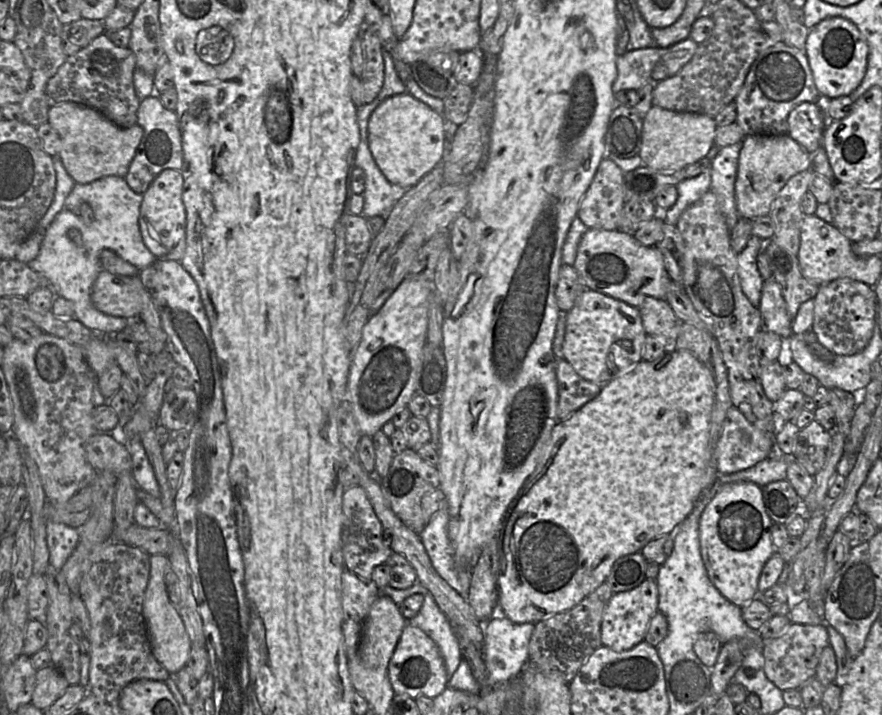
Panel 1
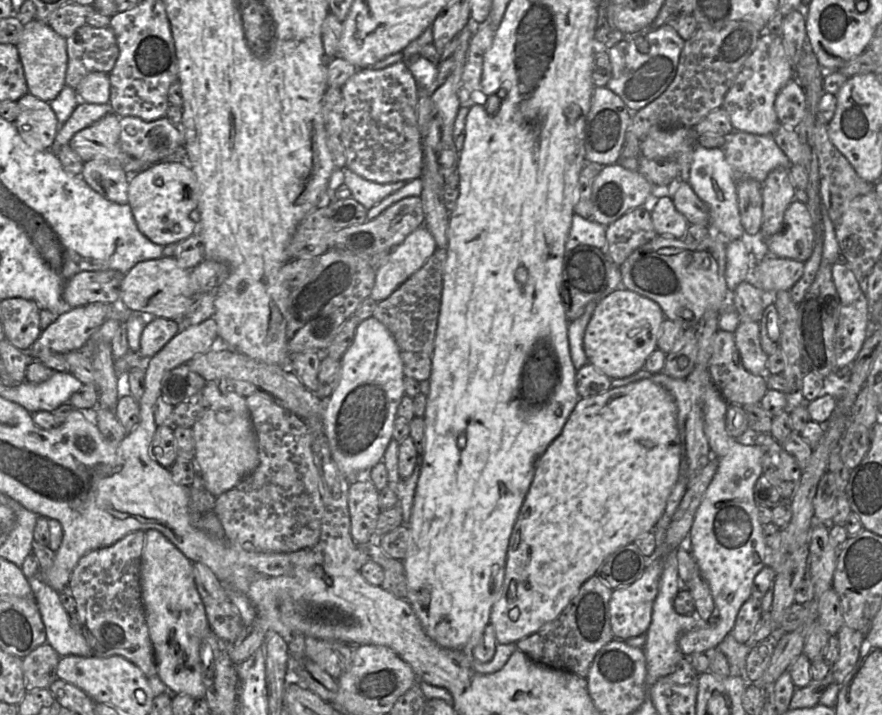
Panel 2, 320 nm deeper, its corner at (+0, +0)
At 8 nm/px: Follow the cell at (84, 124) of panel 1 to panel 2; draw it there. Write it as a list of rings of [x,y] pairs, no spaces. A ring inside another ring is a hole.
[[[90,160],[83,164],[83,180],[105,199],[117,204],[128,203],[130,177],[117,163]]]

